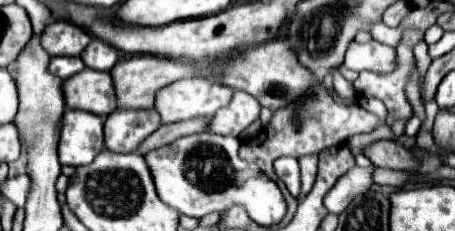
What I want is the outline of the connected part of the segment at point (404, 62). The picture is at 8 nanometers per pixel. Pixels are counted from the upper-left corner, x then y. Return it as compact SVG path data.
M414 27L404 29L402 39L398 43L398 69L390 75L374 75L374 73L360 73L358 79L352 83L356 95L360 97L374 97L380 99L388 111L396 113L398 119L408 119L412 115L412 107L406 99L406 83L414 71L414 45L424 41L424 31Z

